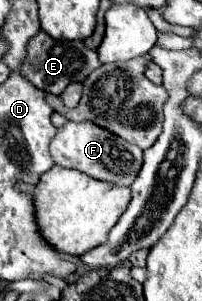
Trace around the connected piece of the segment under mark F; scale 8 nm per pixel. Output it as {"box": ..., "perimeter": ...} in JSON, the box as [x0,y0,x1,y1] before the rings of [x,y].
{"box":[49,122,143,186],"perimeter":[[[67,122],[59,128],[57,136],[49,146],[51,158],[55,164],[63,168],[73,168],[89,178],[113,184],[113,186],[131,186],[133,178],[137,178],[143,164],[143,150],[119,136],[103,130],[91,122]]]}

